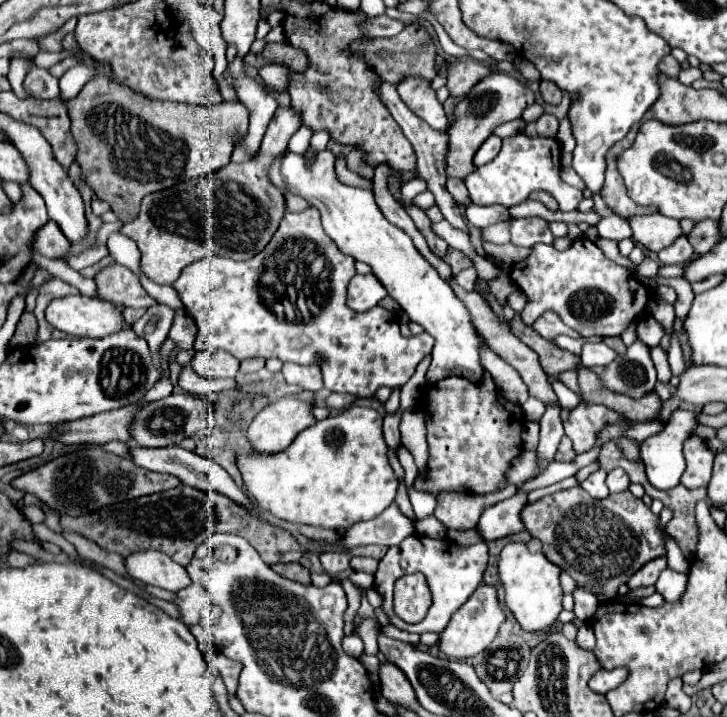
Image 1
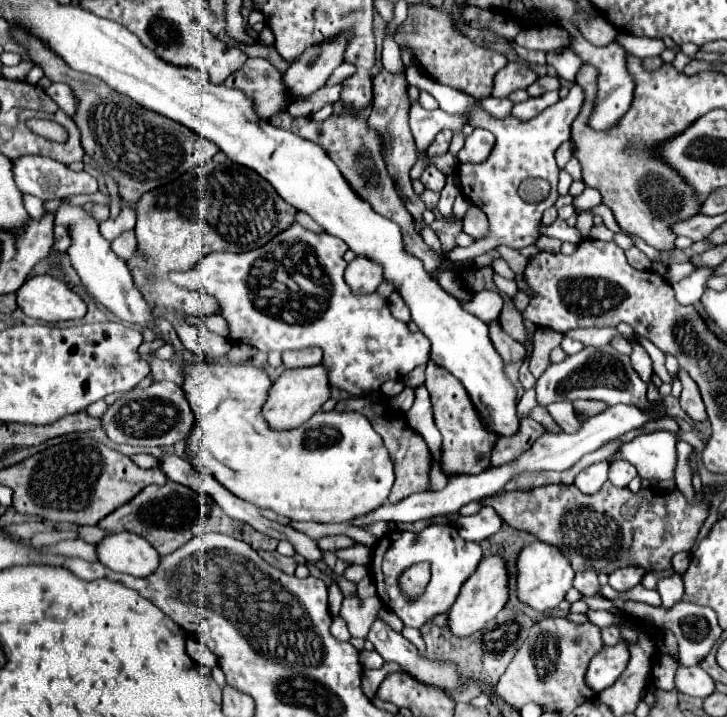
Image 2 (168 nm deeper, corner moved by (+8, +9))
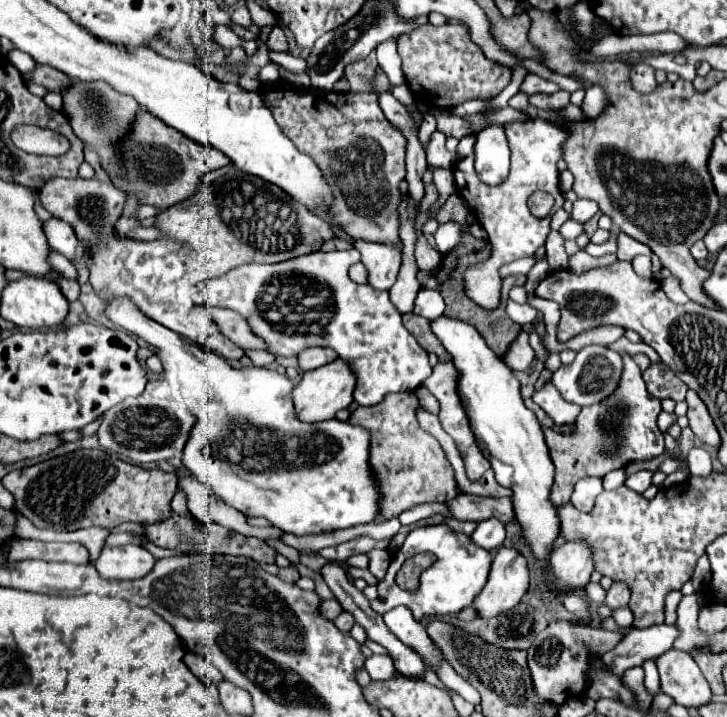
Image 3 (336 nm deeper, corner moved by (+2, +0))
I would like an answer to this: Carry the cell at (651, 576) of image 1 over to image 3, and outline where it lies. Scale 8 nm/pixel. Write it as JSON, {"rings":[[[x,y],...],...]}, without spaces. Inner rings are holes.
{"rings":[[[612,583],[612,587],[610,587],[604,603],[610,609],[616,609],[616,607],[628,605],[628,601],[630,601],[630,587],[626,587],[624,583]]]}

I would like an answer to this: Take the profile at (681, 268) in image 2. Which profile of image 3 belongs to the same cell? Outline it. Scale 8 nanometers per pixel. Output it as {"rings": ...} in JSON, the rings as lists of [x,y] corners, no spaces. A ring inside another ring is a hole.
{"rings":[[[676,277],[664,279],[664,281],[662,281],[662,289],[664,289],[664,293],[670,297],[670,301],[674,301],[674,303],[686,303],[686,301],[688,301],[688,297],[686,297],[686,293],[682,291],[680,281],[678,281]]]}

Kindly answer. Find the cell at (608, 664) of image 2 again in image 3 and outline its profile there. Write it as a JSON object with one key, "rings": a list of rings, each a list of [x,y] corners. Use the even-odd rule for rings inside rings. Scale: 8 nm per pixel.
{"rings":[[[652,625],[650,629],[632,627],[628,635],[608,653],[602,655],[602,663],[616,675],[622,675],[626,669],[642,665],[646,659],[656,659],[666,653],[674,639],[678,637],[678,629],[674,625]]]}

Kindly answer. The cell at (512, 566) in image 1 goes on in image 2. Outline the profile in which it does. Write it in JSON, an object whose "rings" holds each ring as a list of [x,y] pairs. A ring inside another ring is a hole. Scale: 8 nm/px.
{"rings":[[[534,542],[526,546],[518,556],[518,598],[532,606],[538,612],[554,610],[566,596],[566,592],[572,588],[574,582],[574,570],[570,566],[570,560],[560,552],[560,548],[544,542]]]}

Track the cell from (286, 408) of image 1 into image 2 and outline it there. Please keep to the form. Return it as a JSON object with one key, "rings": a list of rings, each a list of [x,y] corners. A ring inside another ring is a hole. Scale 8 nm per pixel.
{"rings":[[[316,364],[312,368],[284,370],[282,376],[270,388],[268,402],[264,404],[264,418],[276,430],[296,428],[296,426],[302,426],[304,422],[308,422],[308,418],[312,418],[328,398],[330,398],[328,370],[322,364]]]}

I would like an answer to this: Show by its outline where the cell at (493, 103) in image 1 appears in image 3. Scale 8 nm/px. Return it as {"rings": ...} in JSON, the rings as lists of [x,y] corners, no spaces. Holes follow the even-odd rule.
{"rings":[[[528,73],[526,79],[522,81],[520,91],[524,91],[526,95],[534,95],[534,93],[556,93],[560,87],[552,81],[546,81],[534,73]]]}

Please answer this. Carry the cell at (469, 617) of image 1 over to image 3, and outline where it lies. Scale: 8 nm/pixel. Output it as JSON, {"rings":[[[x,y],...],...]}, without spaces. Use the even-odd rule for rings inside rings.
{"rings":[[[500,547],[492,561],[490,577],[474,599],[480,619],[492,619],[514,609],[528,591],[528,563],[514,547]]]}

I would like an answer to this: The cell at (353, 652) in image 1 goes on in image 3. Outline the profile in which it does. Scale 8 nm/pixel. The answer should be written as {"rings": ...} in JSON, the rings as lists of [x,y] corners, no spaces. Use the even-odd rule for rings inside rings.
{"rings":[[[344,611],[342,615],[338,615],[338,617],[334,619],[334,625],[336,625],[342,633],[350,633],[350,629],[352,629],[352,625],[354,625],[354,617]]]}

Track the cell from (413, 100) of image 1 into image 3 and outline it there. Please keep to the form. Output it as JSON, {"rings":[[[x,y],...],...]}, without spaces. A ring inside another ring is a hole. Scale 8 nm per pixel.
{"rings":[[[434,131],[430,135],[430,141],[424,147],[426,157],[428,157],[428,165],[438,165],[444,169],[454,167],[454,155],[448,153],[444,145],[446,145],[446,135],[442,131]]]}

